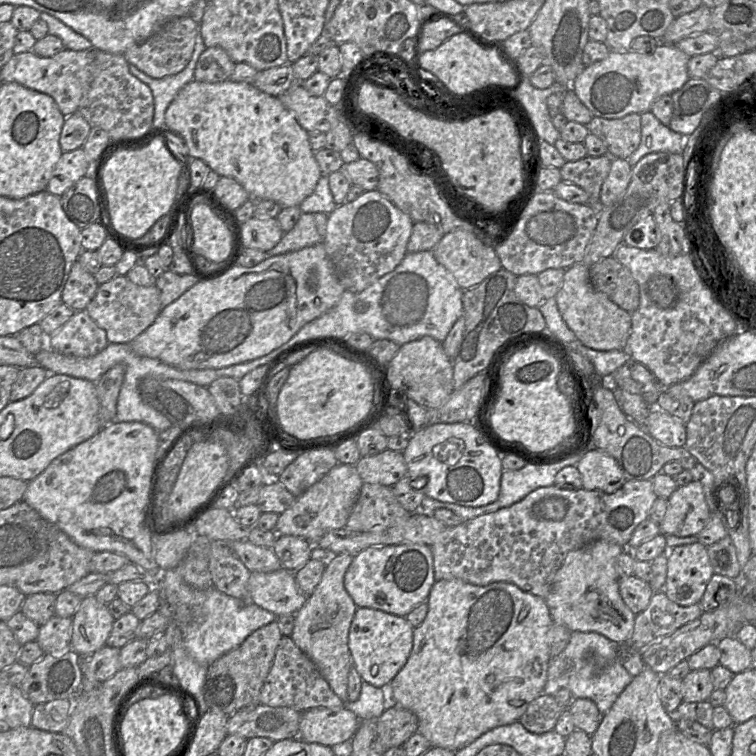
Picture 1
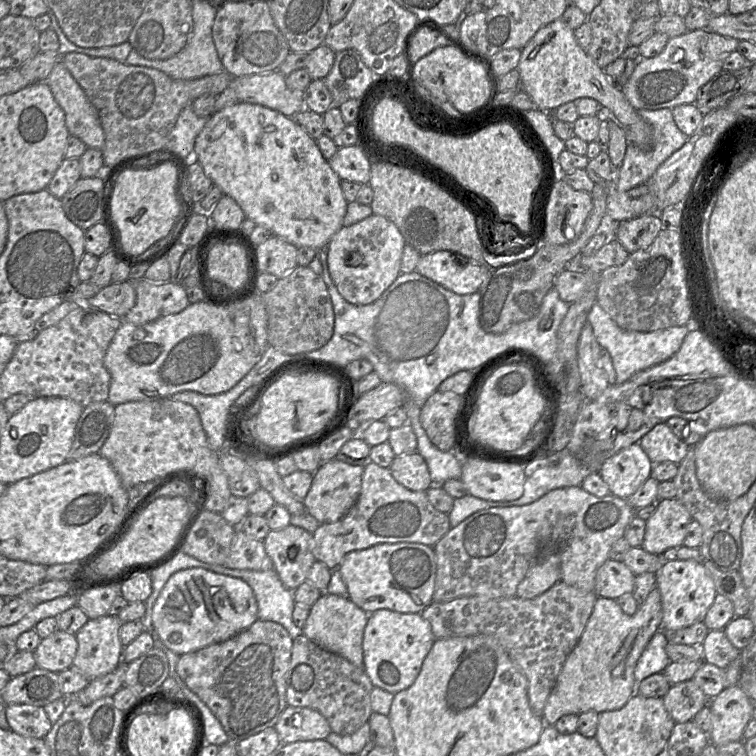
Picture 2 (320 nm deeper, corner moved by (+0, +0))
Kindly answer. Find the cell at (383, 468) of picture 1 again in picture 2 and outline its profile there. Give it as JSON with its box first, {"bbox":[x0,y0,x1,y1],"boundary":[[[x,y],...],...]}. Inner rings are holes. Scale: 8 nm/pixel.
{"bbox":[389,451,432,492],"boundary":[[[417,451],[395,456],[389,470],[409,490],[426,492],[432,485],[427,463]]]}

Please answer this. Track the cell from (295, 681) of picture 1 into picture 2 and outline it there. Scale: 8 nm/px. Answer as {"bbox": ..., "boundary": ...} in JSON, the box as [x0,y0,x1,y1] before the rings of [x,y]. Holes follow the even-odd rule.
{"bbox":[286,634,373,735],"boundary":[[[303,634],[293,639],[290,665],[286,673],[288,705],[316,709],[327,719],[333,732],[349,735],[368,722],[373,712],[370,699],[373,687],[364,665],[352,664]]]}

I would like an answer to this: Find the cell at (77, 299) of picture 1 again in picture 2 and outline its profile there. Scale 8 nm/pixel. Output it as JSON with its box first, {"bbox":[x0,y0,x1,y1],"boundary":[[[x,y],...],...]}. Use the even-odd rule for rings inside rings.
{"bbox":[85,281,136,318],"boundary":[[[133,281],[110,283],[100,289],[97,294],[85,304],[97,308],[111,316],[124,318],[136,302],[136,292]]]}

